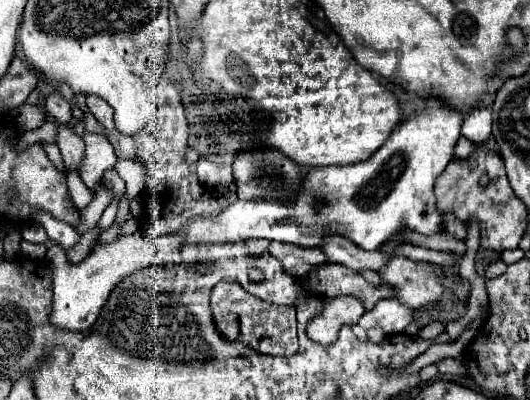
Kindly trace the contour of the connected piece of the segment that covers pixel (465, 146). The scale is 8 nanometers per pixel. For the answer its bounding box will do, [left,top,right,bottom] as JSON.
[454,136,474,158]

